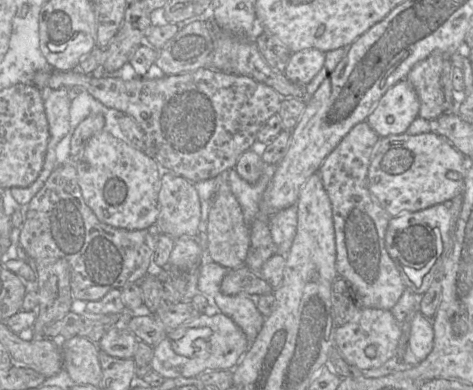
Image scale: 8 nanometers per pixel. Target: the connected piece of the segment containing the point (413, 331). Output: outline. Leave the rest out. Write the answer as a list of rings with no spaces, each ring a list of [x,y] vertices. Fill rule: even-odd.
[[[417,312],[410,323],[409,339],[402,357],[405,367],[413,367],[422,362],[432,351],[433,325],[423,314]]]

